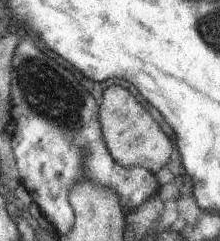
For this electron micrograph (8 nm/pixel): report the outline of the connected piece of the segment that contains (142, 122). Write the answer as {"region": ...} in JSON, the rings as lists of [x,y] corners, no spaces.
{"region":[[[108,86],[102,94],[98,120],[110,156],[123,167],[142,167],[155,175],[170,160],[171,141],[150,112],[120,86]]]}

